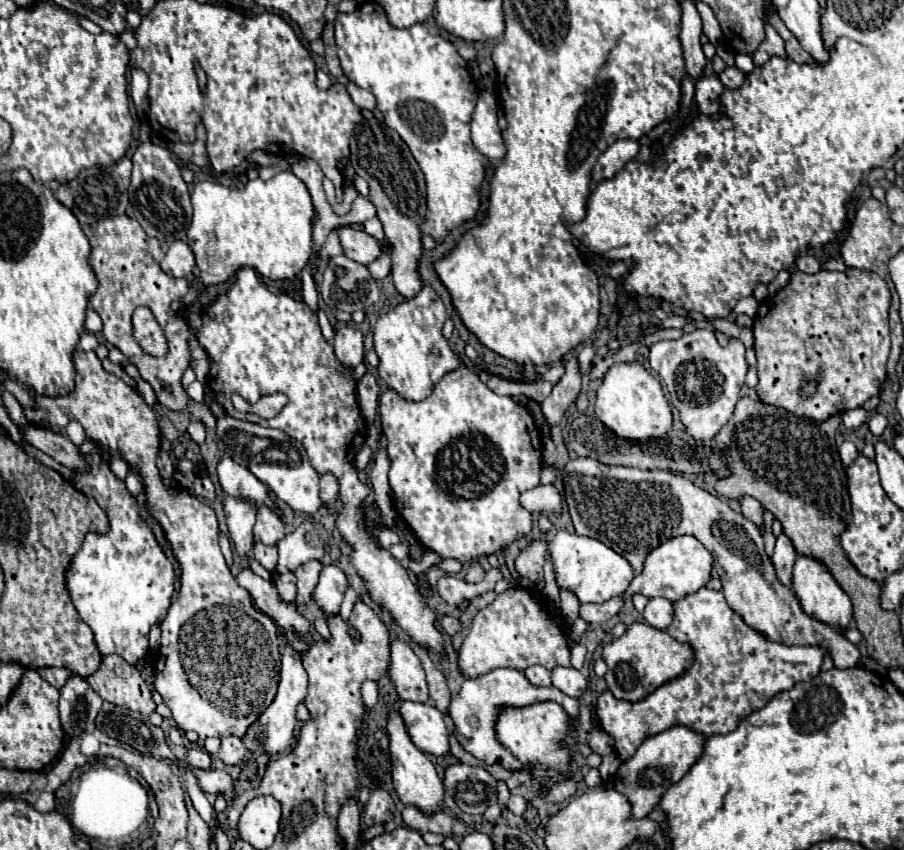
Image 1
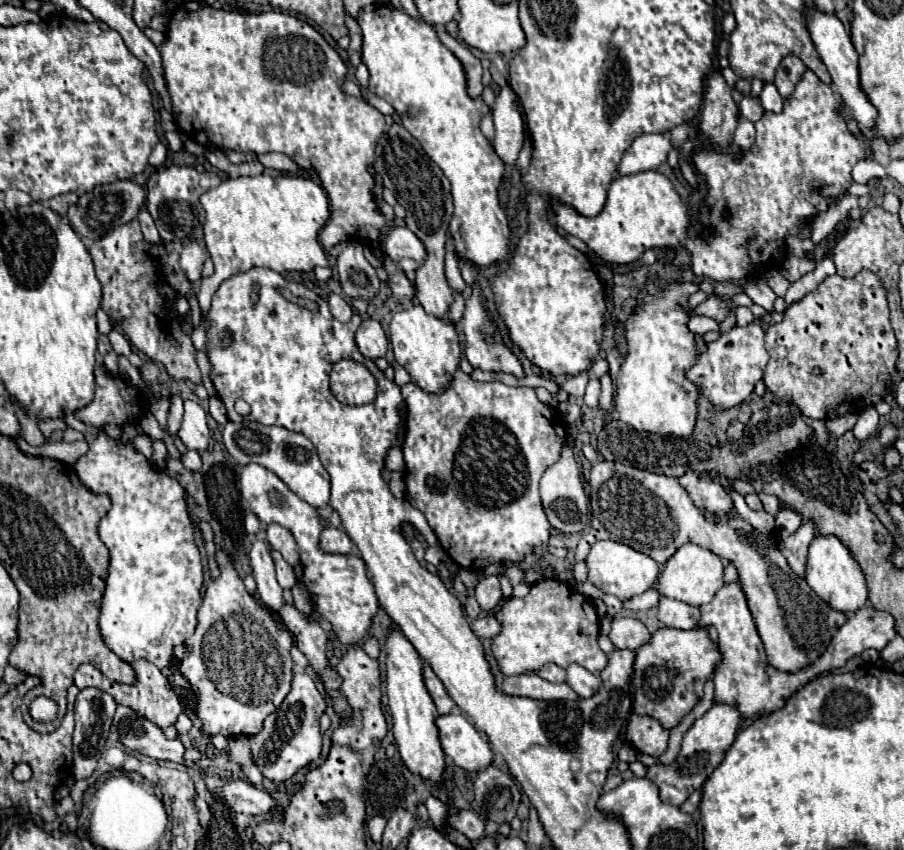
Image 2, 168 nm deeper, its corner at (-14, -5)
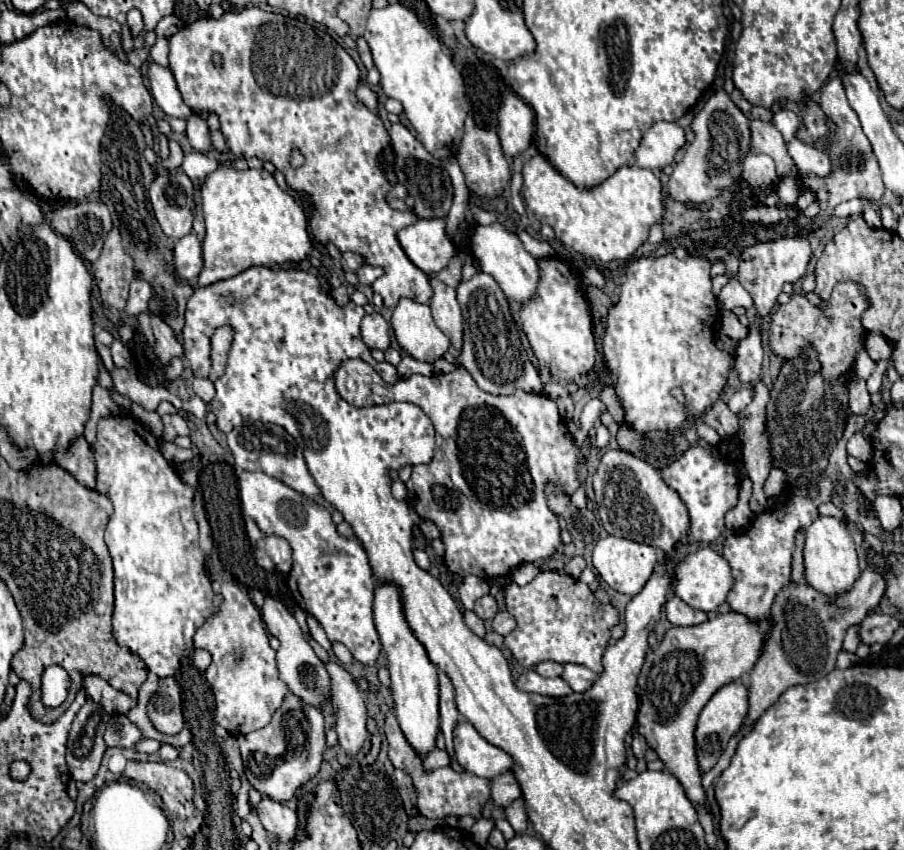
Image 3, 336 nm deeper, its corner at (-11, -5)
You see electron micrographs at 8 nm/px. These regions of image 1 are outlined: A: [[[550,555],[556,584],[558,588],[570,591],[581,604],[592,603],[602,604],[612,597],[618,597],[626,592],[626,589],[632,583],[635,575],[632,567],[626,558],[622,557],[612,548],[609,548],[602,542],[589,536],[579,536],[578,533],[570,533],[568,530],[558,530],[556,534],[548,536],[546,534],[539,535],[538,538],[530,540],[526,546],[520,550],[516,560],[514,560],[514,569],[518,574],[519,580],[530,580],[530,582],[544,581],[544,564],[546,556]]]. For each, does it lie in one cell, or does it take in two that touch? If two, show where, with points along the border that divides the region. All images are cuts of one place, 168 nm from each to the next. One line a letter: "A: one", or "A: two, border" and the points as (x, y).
A: one

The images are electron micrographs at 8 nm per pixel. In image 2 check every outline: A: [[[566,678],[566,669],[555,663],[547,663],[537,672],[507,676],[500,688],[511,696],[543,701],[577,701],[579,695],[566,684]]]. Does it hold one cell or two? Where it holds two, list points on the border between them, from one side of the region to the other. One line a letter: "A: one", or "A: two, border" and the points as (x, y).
A: two, border (537, 672), (538, 675), (550, 682), (564, 682)

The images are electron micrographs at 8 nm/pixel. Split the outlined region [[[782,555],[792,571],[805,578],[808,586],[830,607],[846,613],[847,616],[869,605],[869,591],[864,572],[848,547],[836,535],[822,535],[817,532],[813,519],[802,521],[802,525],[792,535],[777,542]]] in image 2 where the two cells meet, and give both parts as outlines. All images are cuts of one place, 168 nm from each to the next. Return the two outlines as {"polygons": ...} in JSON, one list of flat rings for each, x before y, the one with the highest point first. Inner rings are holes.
{"polygons":[[[806,519,802,521,802,525,795,533,777,542,780,552,787,559,792,571,802,578,805,578,808,546,810,546,816,533,817,528,813,519]],[[816,533,808,546,805,580,808,586,830,607,846,613,847,616,869,605,869,591,864,572,848,547,836,535]]]}

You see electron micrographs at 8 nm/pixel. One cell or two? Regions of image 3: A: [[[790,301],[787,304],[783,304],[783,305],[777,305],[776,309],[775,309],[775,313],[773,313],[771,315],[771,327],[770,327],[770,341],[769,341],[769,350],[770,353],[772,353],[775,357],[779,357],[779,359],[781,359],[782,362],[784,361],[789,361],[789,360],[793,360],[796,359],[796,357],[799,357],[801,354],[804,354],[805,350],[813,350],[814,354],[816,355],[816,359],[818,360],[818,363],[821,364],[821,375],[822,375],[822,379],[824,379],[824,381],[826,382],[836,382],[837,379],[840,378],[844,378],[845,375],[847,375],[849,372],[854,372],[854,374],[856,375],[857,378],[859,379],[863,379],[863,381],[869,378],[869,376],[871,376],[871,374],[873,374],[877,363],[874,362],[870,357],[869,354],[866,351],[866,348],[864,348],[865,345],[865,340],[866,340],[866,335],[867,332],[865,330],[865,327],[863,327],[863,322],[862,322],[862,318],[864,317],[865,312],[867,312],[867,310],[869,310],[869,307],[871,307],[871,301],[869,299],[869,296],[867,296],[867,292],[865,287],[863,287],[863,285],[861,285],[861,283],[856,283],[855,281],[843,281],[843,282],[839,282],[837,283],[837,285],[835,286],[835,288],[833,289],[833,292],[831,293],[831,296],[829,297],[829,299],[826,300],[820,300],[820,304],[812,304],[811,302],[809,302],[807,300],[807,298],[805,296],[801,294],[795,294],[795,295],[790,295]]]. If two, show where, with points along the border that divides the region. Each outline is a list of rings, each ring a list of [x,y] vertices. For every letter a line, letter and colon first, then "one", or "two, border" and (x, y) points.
A: two, border (863, 346), (856, 357), (853, 370)

